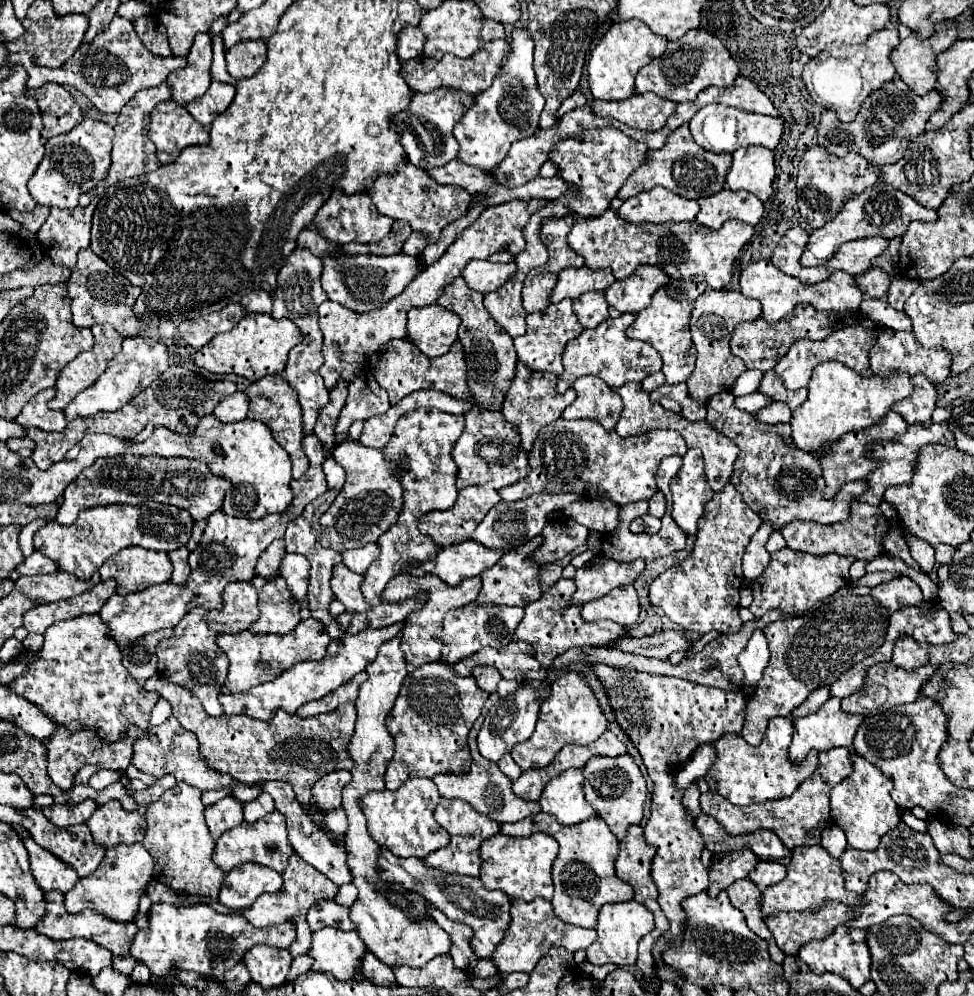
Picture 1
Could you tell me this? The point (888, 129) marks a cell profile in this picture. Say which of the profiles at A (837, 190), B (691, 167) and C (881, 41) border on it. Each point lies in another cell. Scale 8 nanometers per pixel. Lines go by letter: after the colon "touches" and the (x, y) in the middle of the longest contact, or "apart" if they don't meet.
A: touches (847, 153)
B: apart
C: touches (861, 103)

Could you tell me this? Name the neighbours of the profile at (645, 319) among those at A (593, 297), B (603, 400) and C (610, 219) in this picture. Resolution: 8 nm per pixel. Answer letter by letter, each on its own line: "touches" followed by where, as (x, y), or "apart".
A: apart
B: apart
C: touches (691, 280)

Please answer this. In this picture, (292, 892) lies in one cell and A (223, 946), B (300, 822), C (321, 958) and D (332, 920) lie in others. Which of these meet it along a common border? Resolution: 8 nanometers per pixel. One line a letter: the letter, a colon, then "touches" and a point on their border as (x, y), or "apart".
A: touches (272, 926)
B: touches (316, 869)
C: touches (311, 942)
D: touches (309, 909)

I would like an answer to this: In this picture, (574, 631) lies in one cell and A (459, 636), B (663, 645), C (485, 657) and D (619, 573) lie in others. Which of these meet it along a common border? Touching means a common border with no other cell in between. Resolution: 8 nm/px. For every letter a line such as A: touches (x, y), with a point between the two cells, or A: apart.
A: touches (519, 623)
B: touches (618, 640)
C: touches (534, 652)
D: touches (573, 594)

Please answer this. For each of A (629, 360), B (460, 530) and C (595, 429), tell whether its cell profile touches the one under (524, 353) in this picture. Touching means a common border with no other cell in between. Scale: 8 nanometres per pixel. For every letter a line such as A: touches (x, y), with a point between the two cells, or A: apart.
A: touches (563, 351)
B: apart
C: apart

